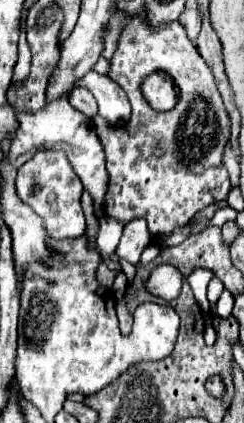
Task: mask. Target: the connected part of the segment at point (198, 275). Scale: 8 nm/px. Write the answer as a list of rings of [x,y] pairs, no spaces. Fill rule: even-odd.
[[[195,268],[191,272],[191,276],[187,276],[187,282],[195,294],[195,300],[203,313],[209,313],[210,303],[207,299],[207,284],[213,278],[213,272],[205,270],[205,268]]]

